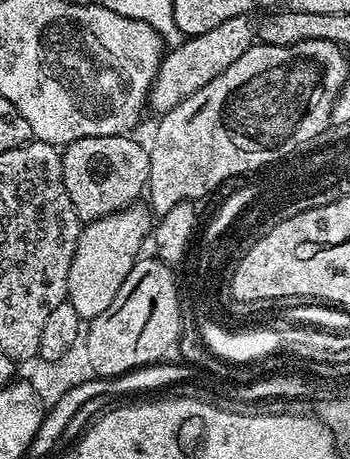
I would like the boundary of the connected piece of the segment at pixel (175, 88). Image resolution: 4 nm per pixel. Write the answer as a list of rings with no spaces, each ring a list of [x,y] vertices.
[[[246,17],[228,19],[212,27],[212,31],[204,31],[204,35],[186,37],[180,44],[173,46],[163,56],[156,71],[156,79],[150,88],[149,108],[155,109],[158,115],[172,111],[172,107],[184,103],[188,95],[196,95],[200,87],[212,83],[212,79],[216,79],[224,67],[236,63],[236,59],[240,59],[240,55],[244,55],[244,51],[248,51],[252,44],[252,33],[246,30],[246,23]]]

